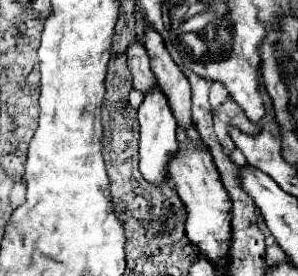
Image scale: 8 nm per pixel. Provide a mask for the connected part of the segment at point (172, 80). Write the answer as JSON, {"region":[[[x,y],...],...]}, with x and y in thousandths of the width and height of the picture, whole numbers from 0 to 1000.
{"region":[[[487,105],[480,163],[507,207],[507,250],[527,279],[527,301],[534,301],[540,330],[560,344],[567,380],[581,388],[581,417],[587,417],[601,460],[634,460],[648,446],[641,438],[634,293],[614,279],[614,257],[560,192],[540,127],[520,105]]]}

